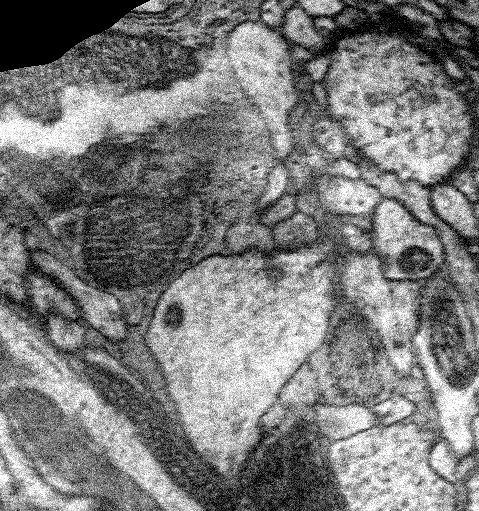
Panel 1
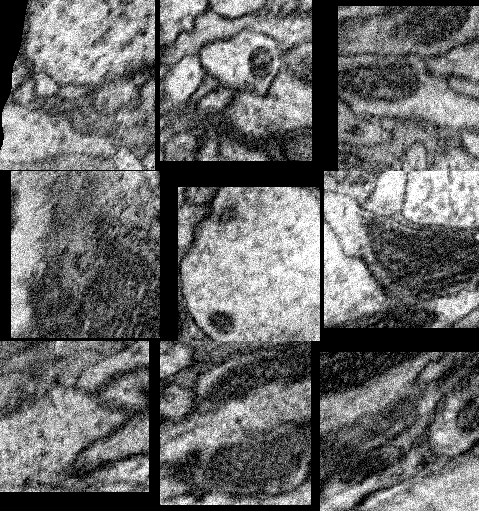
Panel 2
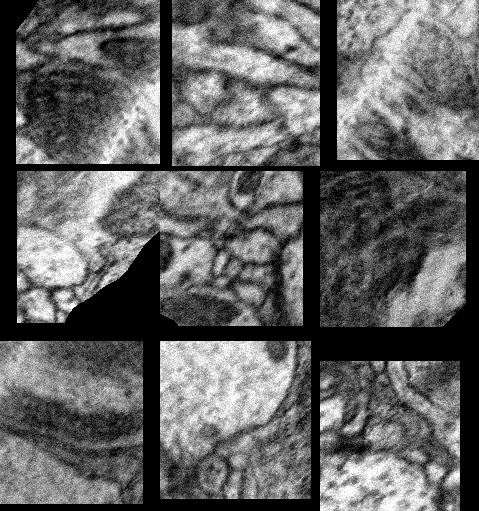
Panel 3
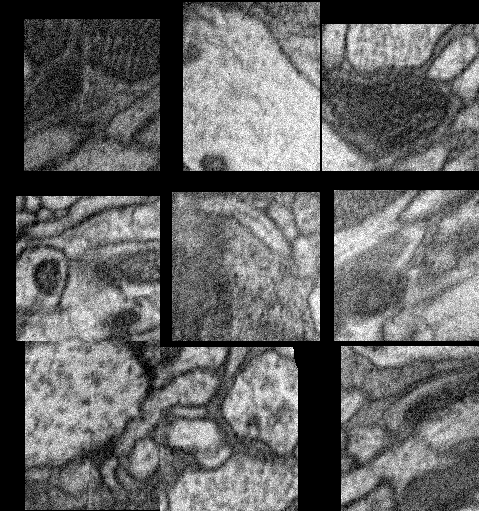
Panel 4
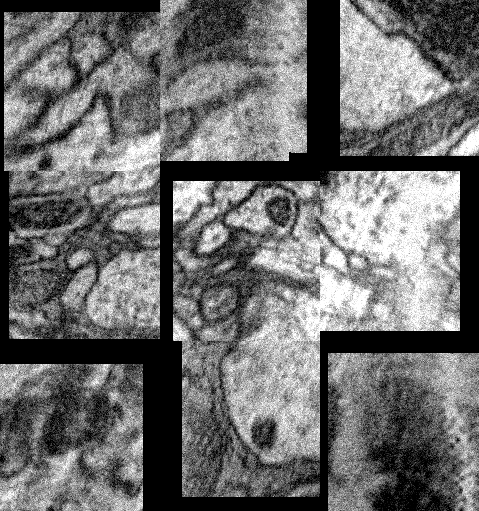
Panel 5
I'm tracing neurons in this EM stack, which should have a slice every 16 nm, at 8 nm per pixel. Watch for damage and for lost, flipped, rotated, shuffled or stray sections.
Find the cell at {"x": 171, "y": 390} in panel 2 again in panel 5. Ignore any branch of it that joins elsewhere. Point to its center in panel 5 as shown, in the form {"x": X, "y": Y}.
{"x": 86, "y": 52}

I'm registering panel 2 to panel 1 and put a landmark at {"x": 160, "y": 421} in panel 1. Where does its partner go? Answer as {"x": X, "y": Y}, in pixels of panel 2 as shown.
{"x": 281, "y": 354}

